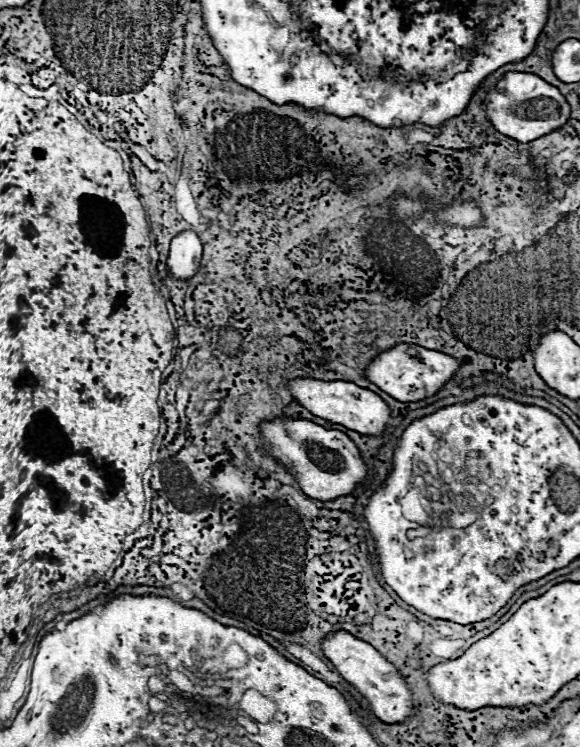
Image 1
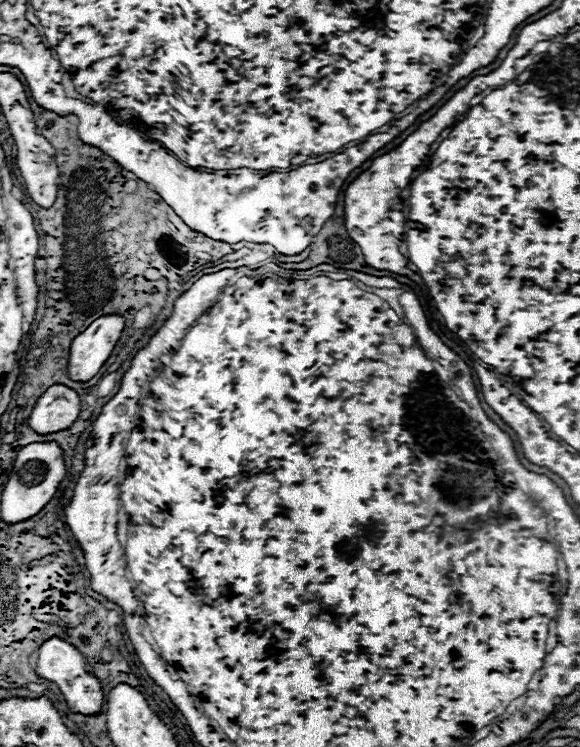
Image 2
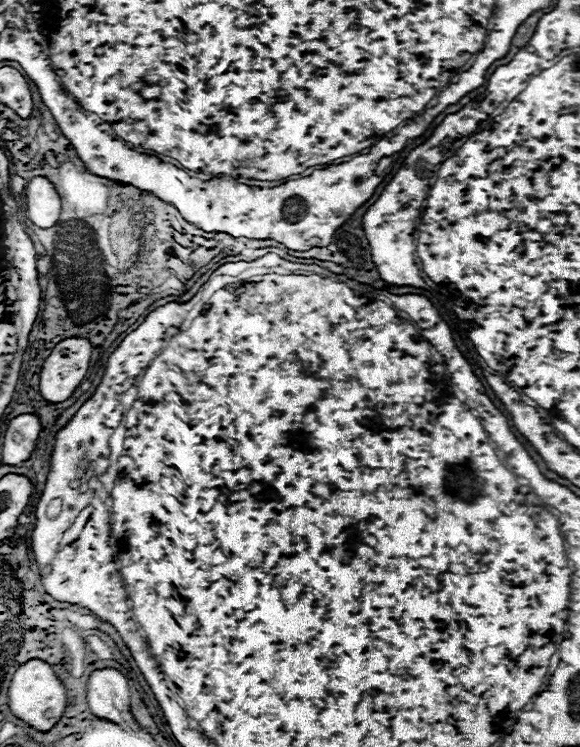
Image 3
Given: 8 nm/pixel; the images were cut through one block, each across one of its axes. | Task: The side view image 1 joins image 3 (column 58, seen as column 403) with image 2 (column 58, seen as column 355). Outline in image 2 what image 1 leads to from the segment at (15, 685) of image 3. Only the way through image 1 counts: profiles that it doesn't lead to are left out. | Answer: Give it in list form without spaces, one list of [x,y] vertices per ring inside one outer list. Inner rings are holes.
[[[54,636],[50,640],[46,640],[40,648],[38,648],[38,664],[36,664],[36,674],[40,678],[46,678],[46,680],[52,680],[58,684],[60,692],[64,694],[68,706],[74,710],[74,712],[80,712],[80,714],[96,714],[102,710],[102,704],[104,704],[104,690],[102,690],[102,684],[100,680],[88,670],[88,662],[86,658],[82,656],[82,652],[72,646],[70,642]]]

